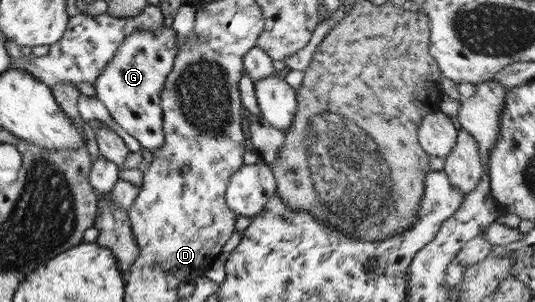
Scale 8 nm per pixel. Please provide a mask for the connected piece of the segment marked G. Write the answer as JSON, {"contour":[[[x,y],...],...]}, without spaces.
{"contour":[[[161,24],[152,32],[149,30],[131,31],[131,35],[114,52],[92,84],[95,96],[109,110],[112,120],[123,128],[144,150],[156,150],[163,143],[162,111],[159,94],[164,81],[173,67],[177,52],[175,34],[171,25]]]}

